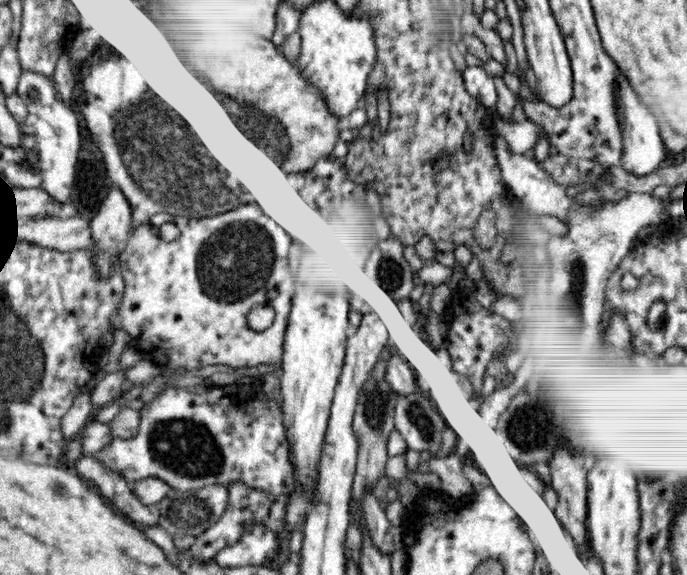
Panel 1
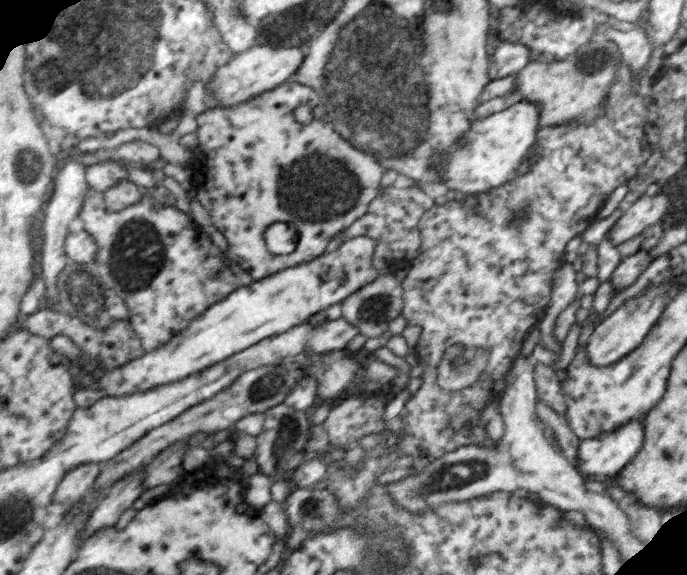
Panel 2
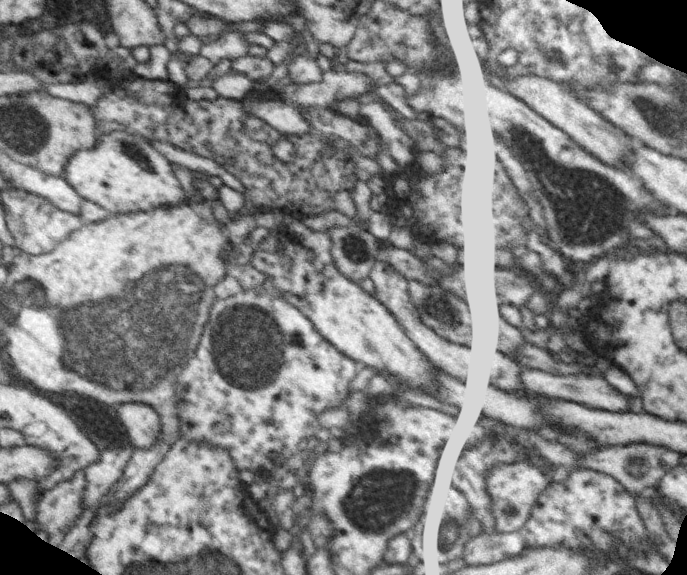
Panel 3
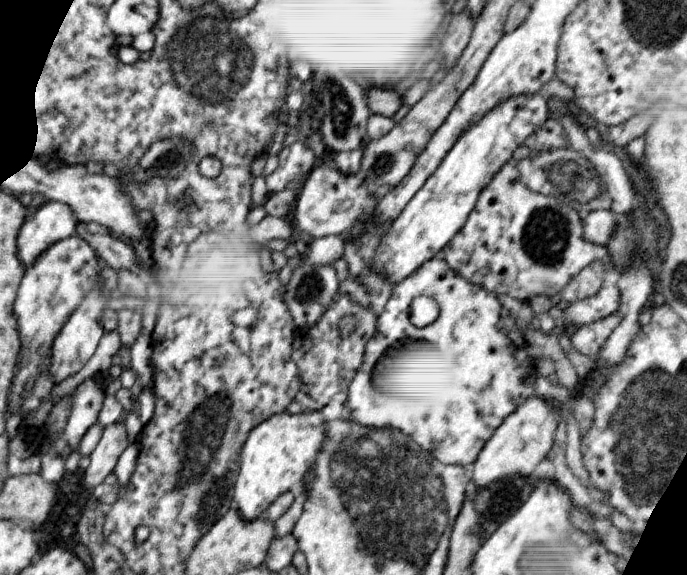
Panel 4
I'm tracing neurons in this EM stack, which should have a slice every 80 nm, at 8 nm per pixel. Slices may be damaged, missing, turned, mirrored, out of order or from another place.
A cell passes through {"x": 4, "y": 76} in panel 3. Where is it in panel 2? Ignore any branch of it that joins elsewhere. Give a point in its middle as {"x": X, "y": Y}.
{"x": 664, "y": 8}

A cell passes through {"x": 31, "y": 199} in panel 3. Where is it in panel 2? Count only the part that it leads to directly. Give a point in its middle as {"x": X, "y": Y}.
{"x": 507, "y": 61}

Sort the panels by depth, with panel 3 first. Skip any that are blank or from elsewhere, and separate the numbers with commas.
3, 1, 2, 4

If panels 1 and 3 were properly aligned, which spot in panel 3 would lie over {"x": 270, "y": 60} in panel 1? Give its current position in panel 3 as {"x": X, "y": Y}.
{"x": 98, "y": 239}

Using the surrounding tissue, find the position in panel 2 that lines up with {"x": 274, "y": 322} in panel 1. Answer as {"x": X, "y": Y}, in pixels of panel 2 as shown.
{"x": 288, "y": 253}

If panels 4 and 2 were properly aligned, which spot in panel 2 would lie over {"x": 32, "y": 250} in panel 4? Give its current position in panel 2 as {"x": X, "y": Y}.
{"x": 618, "y": 439}

